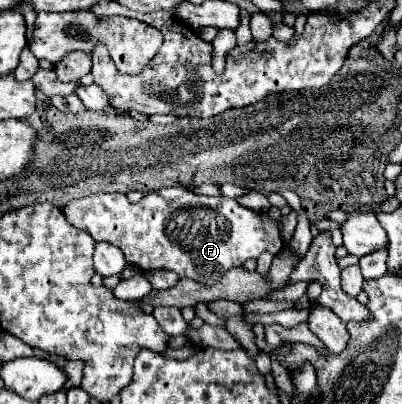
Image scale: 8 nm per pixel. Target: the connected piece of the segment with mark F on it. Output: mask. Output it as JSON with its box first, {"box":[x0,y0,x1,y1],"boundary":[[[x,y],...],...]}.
{"box":[63,187,281,285],"boundary":[[[163,187],[159,191],[147,193],[139,203],[129,203],[121,193],[97,193],[67,203],[63,213],[71,225],[87,231],[95,241],[117,245],[129,265],[135,265],[141,271],[169,269],[179,277],[187,277],[205,285],[213,285],[225,271],[243,265],[247,259],[257,259],[263,251],[271,251],[273,255],[281,251],[279,225],[271,221],[267,213],[255,213],[229,197],[197,195],[185,187]]]}

